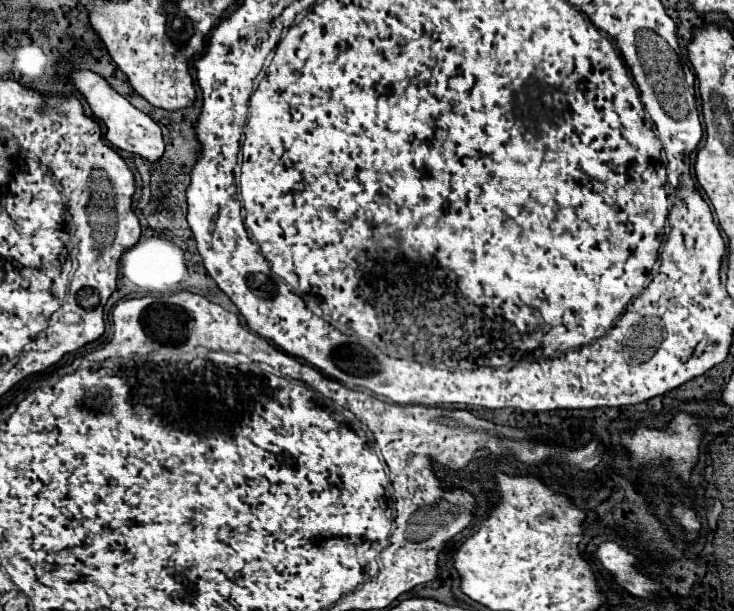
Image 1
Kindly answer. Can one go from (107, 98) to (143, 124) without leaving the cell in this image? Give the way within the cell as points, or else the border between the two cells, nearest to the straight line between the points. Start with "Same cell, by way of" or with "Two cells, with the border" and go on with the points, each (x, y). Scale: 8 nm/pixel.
Same cell, by way of (143, 123)

